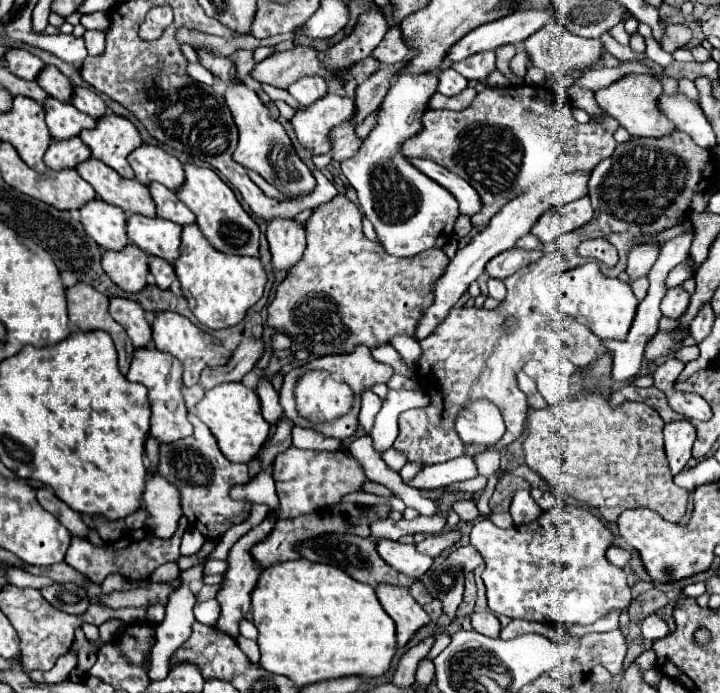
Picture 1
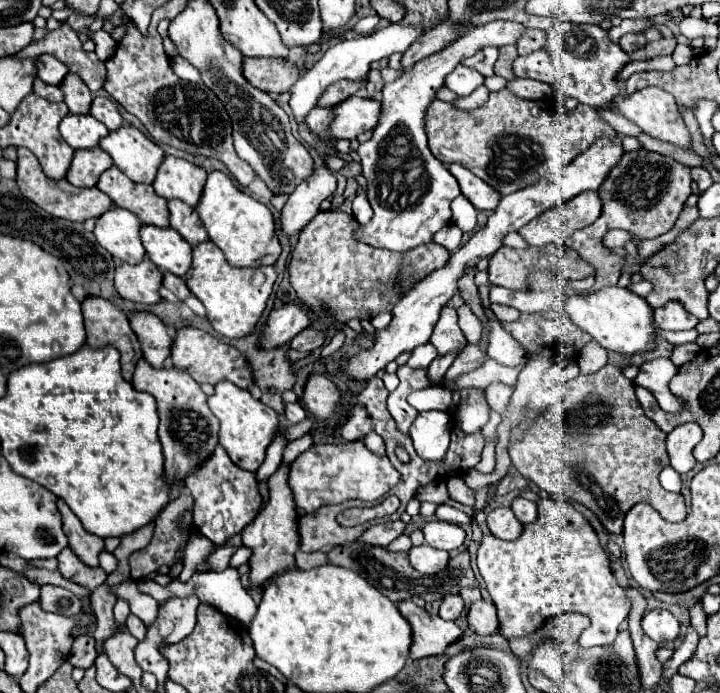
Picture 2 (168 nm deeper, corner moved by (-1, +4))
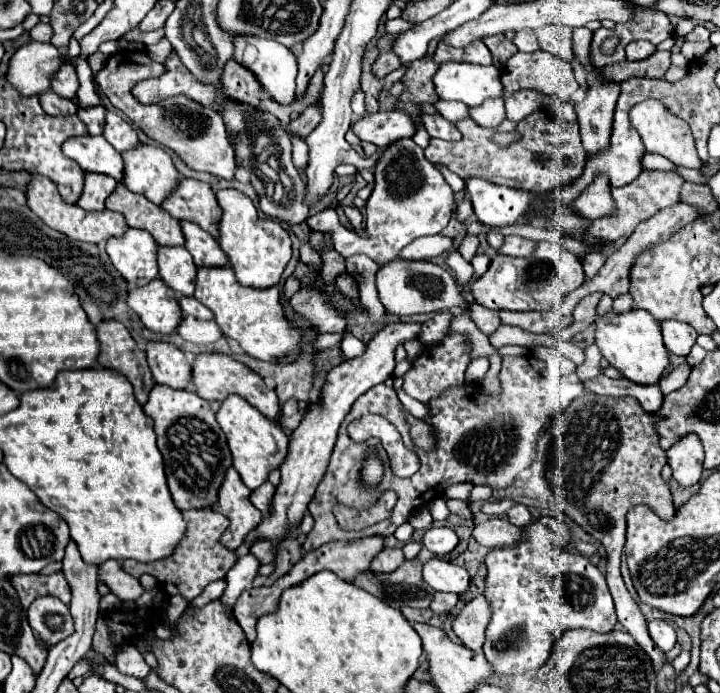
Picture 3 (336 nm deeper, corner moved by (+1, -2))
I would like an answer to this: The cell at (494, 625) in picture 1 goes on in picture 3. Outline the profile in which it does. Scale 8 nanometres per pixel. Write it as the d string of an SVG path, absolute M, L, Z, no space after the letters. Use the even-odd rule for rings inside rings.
M479 594L471 602L467 602L467 606L457 614L457 618L453 620L453 630L465 646L469 646L475 652L481 652L481 646L485 644L485 630L489 626L489 618L489 600L483 594Z

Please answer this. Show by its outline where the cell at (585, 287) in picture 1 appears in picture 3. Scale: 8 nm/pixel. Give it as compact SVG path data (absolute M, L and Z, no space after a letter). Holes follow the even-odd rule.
M629 310L623 314L605 312L595 318L595 346L625 378L635 384L653 384L669 364L669 352L661 340L661 328L647 310Z

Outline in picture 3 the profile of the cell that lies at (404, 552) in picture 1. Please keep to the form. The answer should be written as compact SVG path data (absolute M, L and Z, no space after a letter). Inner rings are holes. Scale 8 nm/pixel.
M431 558L423 566L423 580L439 592L461 594L469 588L469 574L463 566L457 566L449 560Z

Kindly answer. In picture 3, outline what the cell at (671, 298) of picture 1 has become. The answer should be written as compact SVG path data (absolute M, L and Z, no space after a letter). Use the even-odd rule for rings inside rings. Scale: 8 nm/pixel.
M669 320L669 322L661 322L661 330L663 330L663 342L665 348L671 354L679 354L679 356L687 356L691 346L697 340L697 332L683 322L677 320Z

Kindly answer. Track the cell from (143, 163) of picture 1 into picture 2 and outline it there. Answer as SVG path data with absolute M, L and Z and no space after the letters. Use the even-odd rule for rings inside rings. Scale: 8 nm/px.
M167 156L159 166L153 188L165 200L181 200L189 206L197 206L203 194L207 172L187 160Z

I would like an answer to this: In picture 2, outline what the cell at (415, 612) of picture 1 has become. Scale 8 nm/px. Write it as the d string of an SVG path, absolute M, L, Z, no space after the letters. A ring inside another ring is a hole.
M411 600L397 604L399 612L413 628L415 642L411 644L411 658L421 660L429 656L441 656L447 646L463 636L463 630L455 622L431 616L425 608L415 606Z

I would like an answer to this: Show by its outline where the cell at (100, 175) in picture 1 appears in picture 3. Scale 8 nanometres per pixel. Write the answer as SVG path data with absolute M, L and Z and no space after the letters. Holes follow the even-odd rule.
M123 184L113 190L105 206L109 210L121 212L131 228L147 230L159 246L183 246L185 242L179 222L169 212L149 202L145 196L133 194Z

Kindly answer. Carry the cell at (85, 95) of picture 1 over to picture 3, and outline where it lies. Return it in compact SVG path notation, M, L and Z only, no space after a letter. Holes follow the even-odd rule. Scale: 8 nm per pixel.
M107 112L105 114L105 128L103 128L103 136L105 140L117 150L129 150L133 146L139 144L137 140L137 132L131 128L131 124L127 124L119 114L115 112Z

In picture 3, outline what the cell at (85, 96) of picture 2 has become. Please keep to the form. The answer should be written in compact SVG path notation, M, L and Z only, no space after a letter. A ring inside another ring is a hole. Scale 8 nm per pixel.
M79 106L77 118L81 118L85 122L85 126L87 126L91 136L101 134L103 132L103 124L105 124L105 108L103 106L89 106L89 108Z

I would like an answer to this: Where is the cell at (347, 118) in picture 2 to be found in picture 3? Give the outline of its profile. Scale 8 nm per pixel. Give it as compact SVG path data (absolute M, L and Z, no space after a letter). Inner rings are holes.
M399 110L367 114L365 118L359 118L351 126L351 130L361 140L377 144L379 148L385 148L399 138L407 138L407 136L415 134L415 128L413 128L413 122L409 120L409 116L401 114Z

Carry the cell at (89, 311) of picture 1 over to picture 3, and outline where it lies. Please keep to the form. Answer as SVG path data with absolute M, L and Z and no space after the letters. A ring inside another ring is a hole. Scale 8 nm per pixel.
M101 320L97 326L97 340L101 344L101 352L97 362L103 368L119 370L127 376L131 386L135 388L135 398L139 404L147 402L147 394L153 386L151 370L145 360L145 352L139 350L137 342L131 338L129 330L121 326L121 322Z

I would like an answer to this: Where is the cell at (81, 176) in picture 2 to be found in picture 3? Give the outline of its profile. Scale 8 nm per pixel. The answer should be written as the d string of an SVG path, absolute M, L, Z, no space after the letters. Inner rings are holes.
M85 172L85 186L83 186L83 194L79 198L79 206L83 210L95 212L95 210L103 210L105 208L105 198L115 190L117 182L113 182L113 178L109 178L107 174L89 174Z

